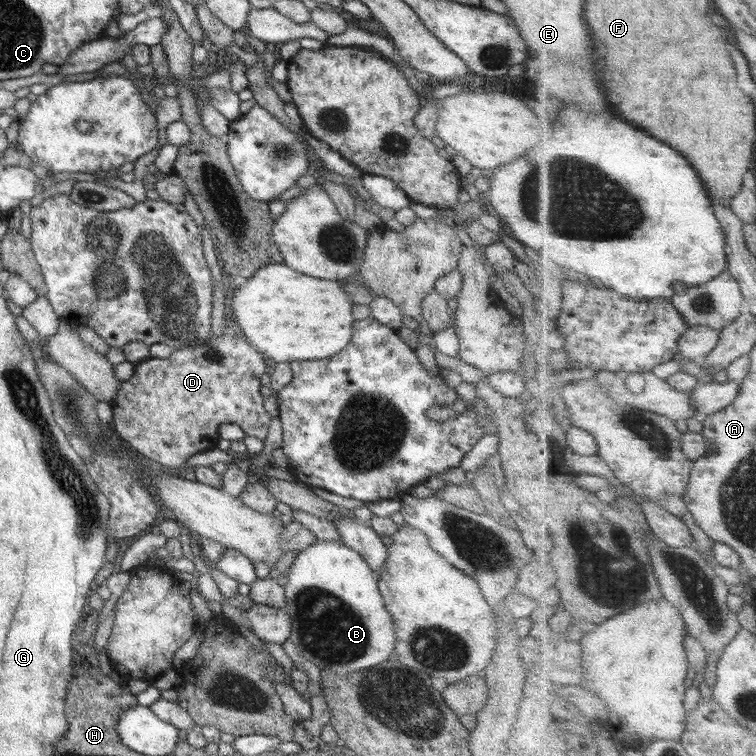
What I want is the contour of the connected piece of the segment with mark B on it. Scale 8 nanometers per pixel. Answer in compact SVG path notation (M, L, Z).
M317 540L313 546L300 552L282 584L286 596L286 612L290 616L292 627L289 641L296 646L299 655L340 677L379 666L390 659L396 648L396 631L394 620L378 591L378 582L377 572L370 568L360 554L342 542Z

